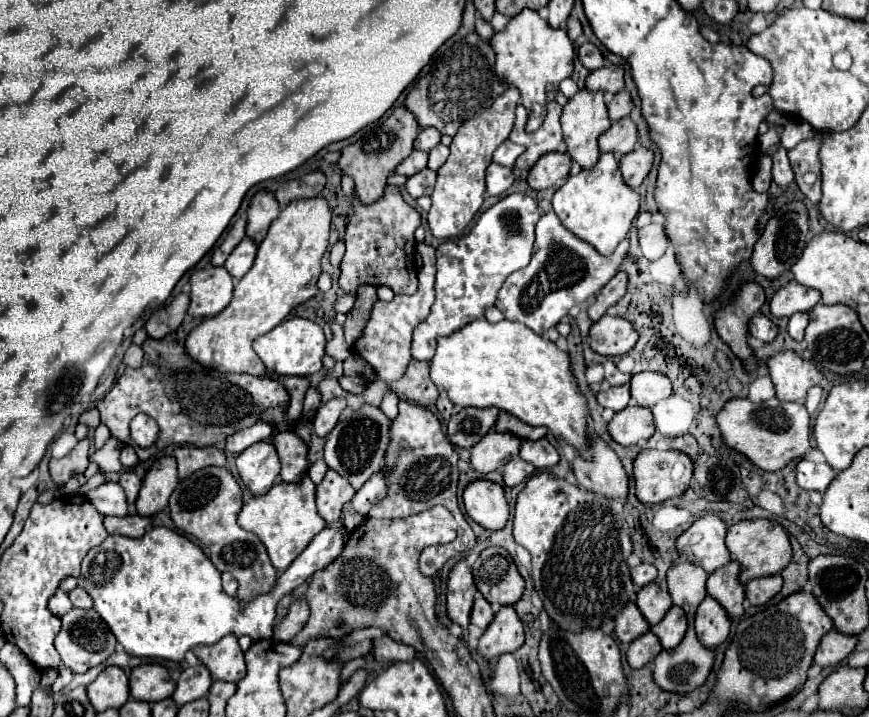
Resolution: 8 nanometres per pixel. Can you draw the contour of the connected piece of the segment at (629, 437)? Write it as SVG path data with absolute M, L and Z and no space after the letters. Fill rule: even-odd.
M630 404L624 410L616 412L614 418L608 422L608 432L620 446L634 446L642 440L648 440L654 430L656 428L652 412L636 404Z

